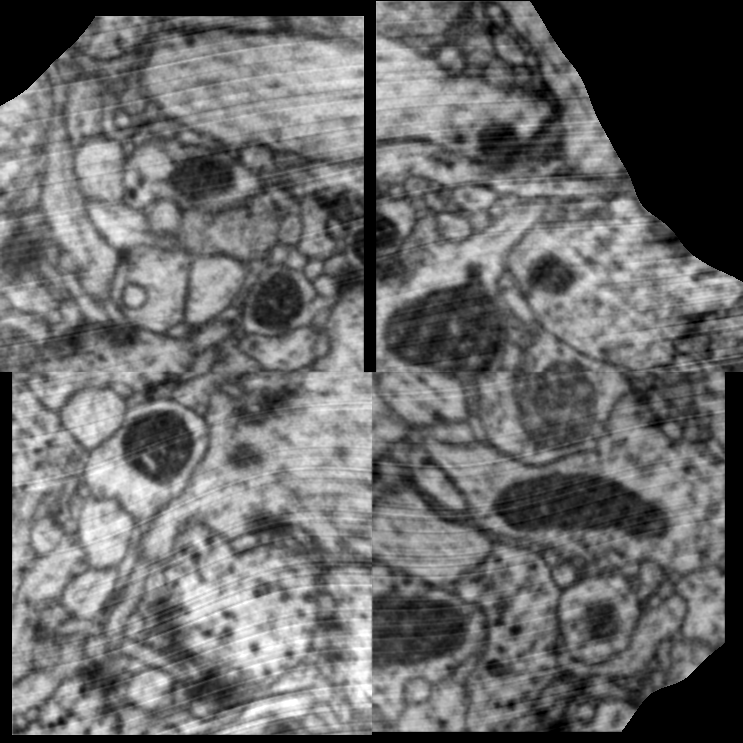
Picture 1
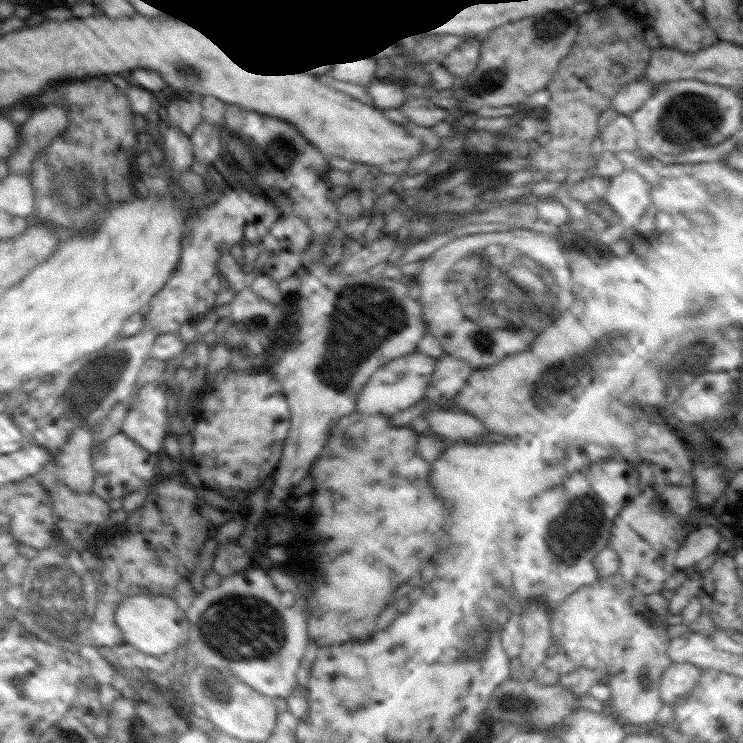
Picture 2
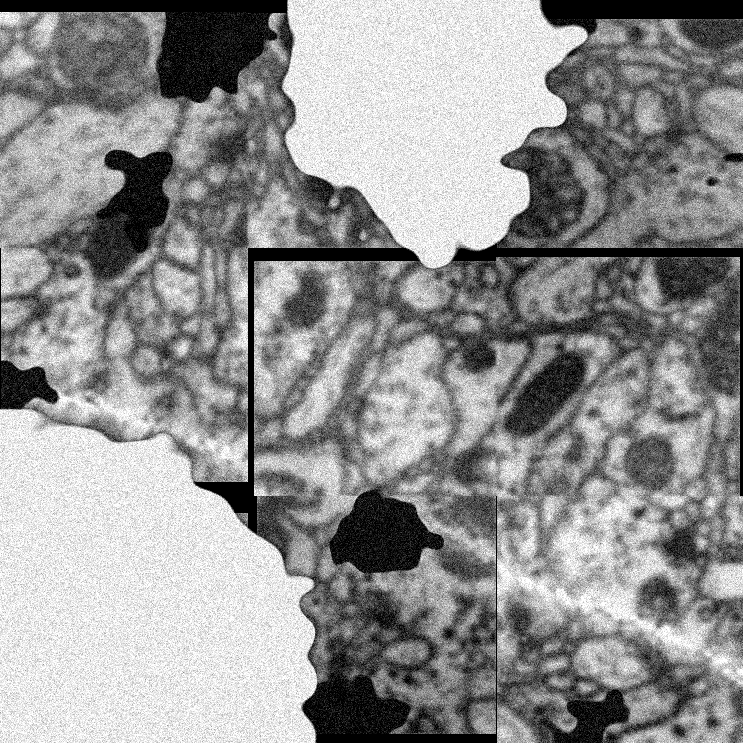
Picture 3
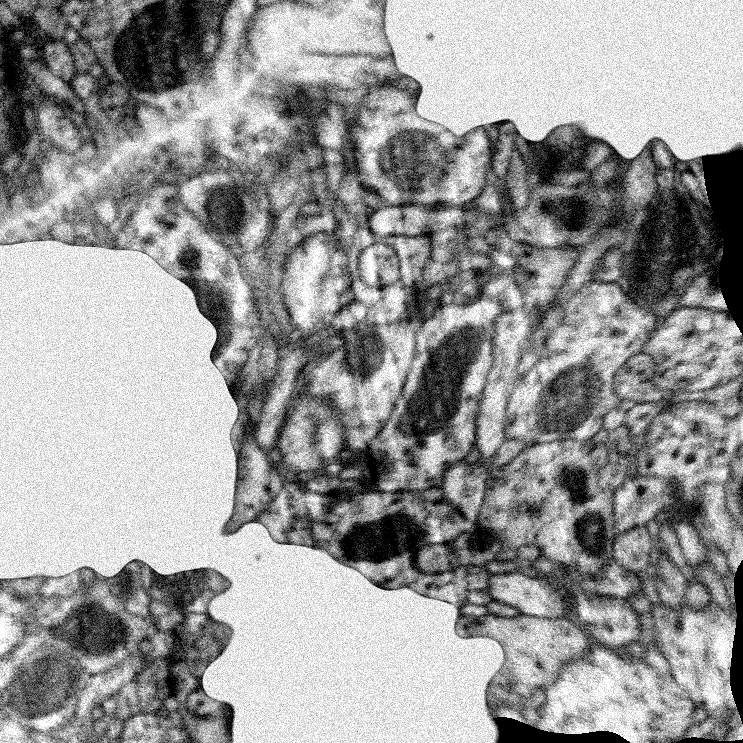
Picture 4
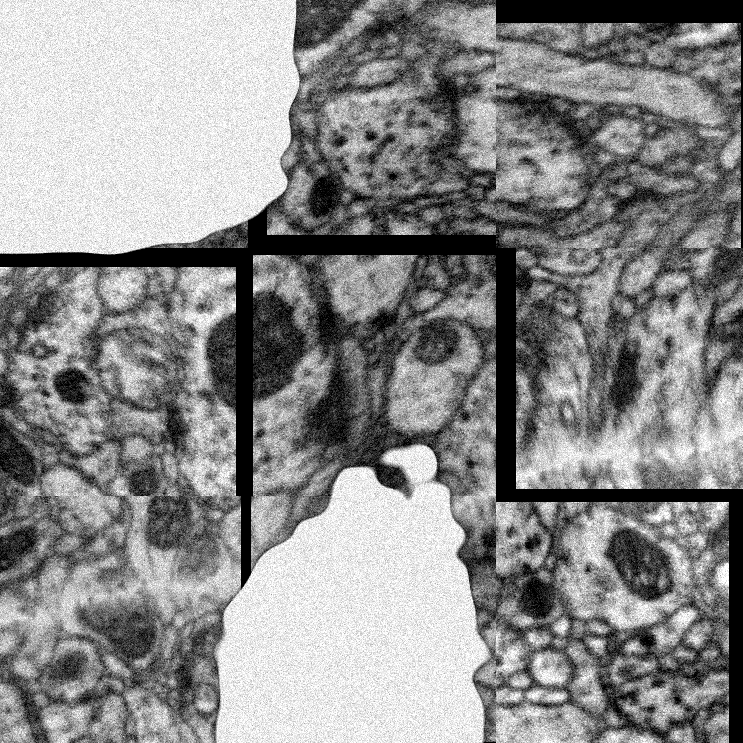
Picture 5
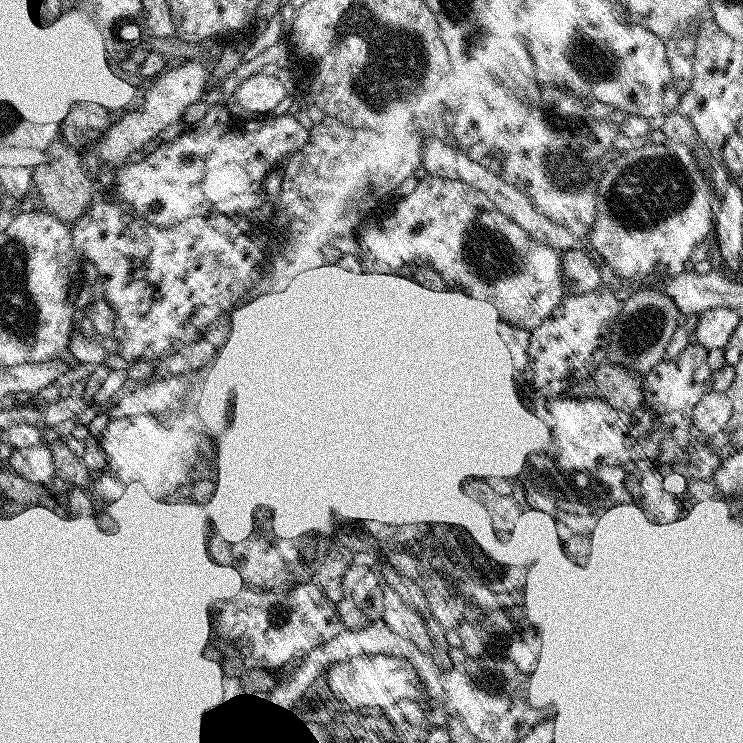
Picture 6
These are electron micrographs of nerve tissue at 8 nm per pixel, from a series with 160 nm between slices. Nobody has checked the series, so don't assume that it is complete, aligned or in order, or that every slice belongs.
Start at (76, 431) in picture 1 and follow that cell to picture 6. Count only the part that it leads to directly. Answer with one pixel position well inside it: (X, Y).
(378, 681)

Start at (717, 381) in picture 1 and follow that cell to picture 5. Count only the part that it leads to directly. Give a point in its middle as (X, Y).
(620, 134)

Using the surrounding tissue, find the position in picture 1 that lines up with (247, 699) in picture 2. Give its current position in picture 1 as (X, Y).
(115, 510)

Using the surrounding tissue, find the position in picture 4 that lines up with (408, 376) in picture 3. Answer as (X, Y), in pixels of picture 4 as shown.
(314, 385)

